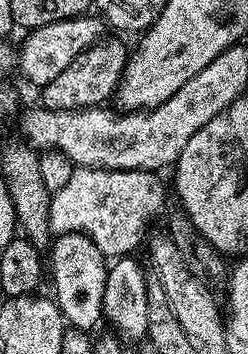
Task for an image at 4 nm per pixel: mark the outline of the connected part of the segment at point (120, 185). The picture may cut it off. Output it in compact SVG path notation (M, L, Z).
M75 168L60 191L51 194L49 227L53 236L83 233L90 237L96 247L108 259L127 257L133 254L140 243L146 223L161 213L164 207L164 187L159 177L151 170L137 169L84 169Z

